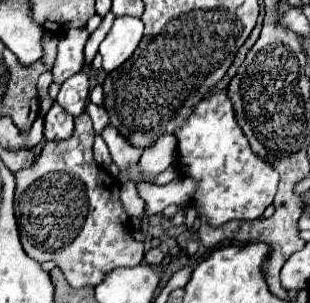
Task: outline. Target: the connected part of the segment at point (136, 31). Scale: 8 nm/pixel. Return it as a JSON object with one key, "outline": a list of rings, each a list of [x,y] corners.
{"outline":[[[117,17],[111,31],[103,39],[99,53],[103,57],[103,69],[111,73],[123,65],[137,49],[143,37],[143,21],[137,17]]]}

